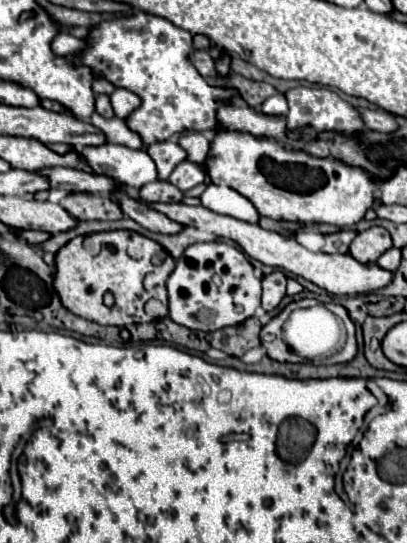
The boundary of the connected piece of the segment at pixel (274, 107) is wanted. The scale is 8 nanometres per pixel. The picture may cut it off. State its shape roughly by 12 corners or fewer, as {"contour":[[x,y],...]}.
{"contour":[[268,97],[262,105],[266,115],[286,115],[286,97]]}

